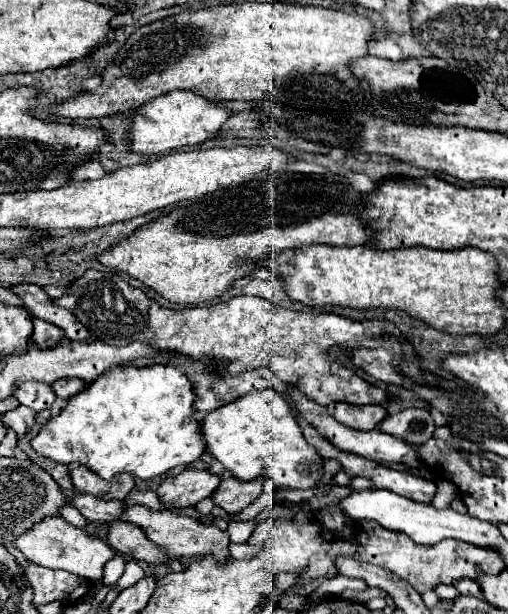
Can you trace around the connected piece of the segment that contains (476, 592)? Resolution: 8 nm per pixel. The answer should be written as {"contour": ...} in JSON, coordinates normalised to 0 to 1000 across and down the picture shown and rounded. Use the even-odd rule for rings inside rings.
{"contour":[[[906,941],[902,948],[894,948],[894,954],[898,954],[898,961],[906,967],[925,967],[925,971],[937,971],[937,974],[953,974],[941,951],[933,945],[925,945],[925,941]]]}

